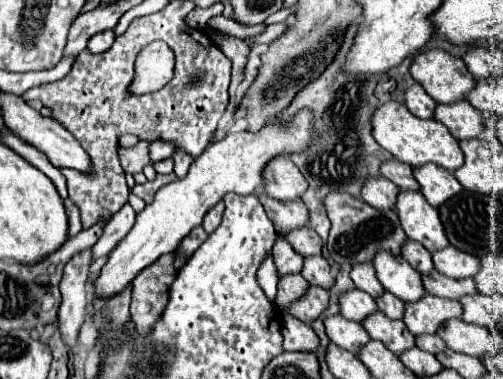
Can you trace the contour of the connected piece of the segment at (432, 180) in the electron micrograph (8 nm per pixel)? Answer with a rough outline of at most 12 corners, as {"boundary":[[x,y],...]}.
{"boundary":[[435,164],[413,168],[421,194],[435,208],[463,190]]}

